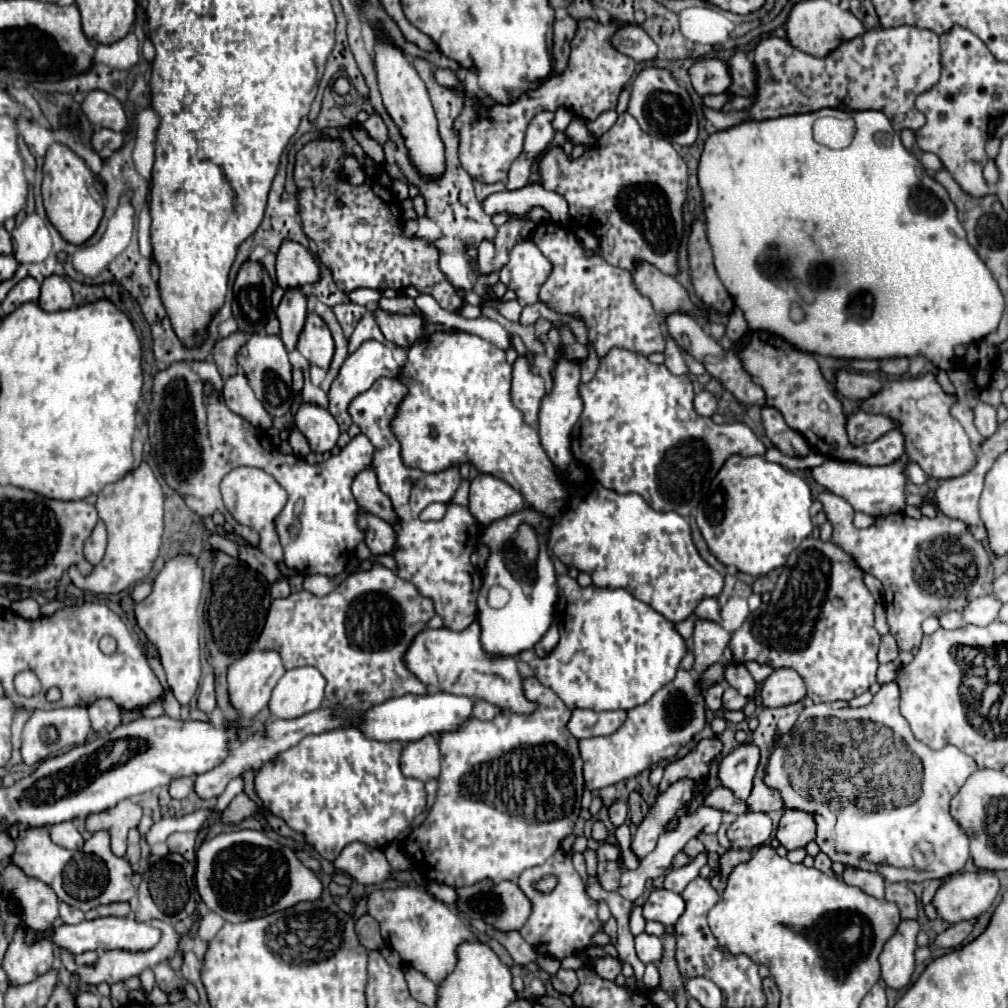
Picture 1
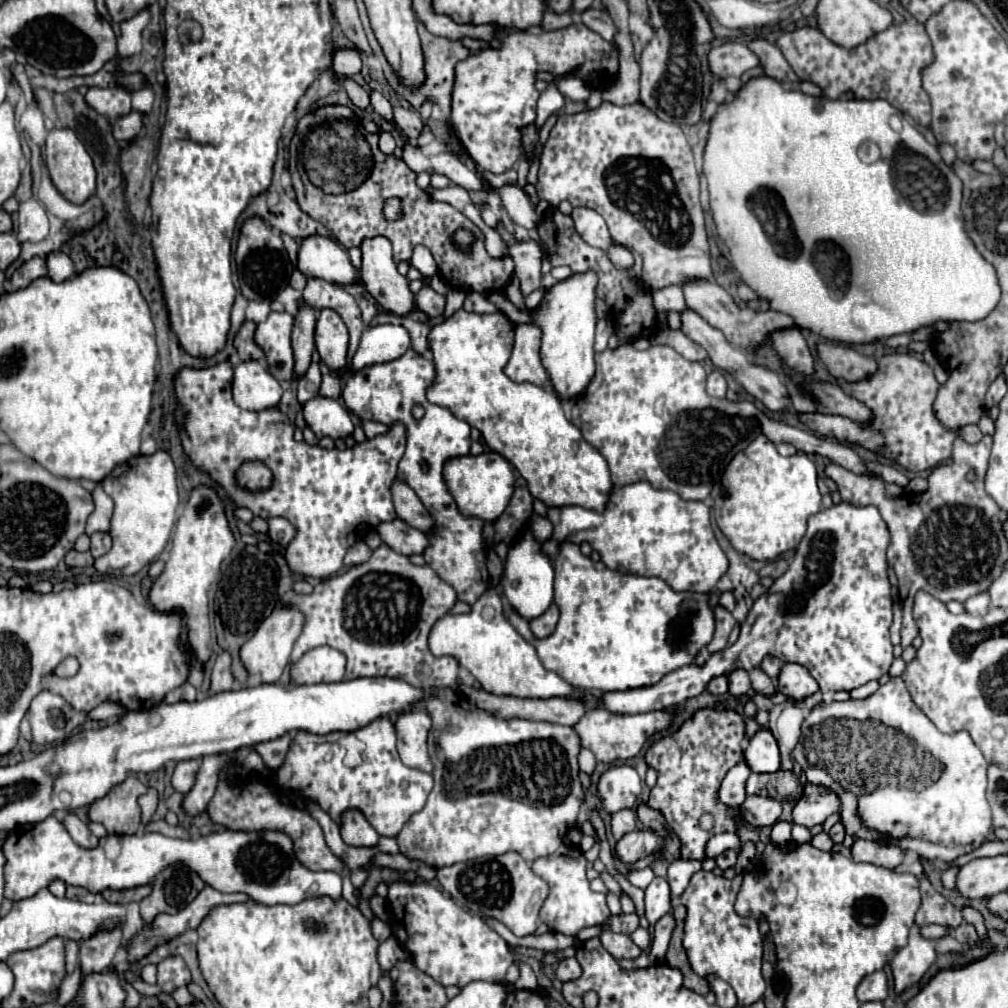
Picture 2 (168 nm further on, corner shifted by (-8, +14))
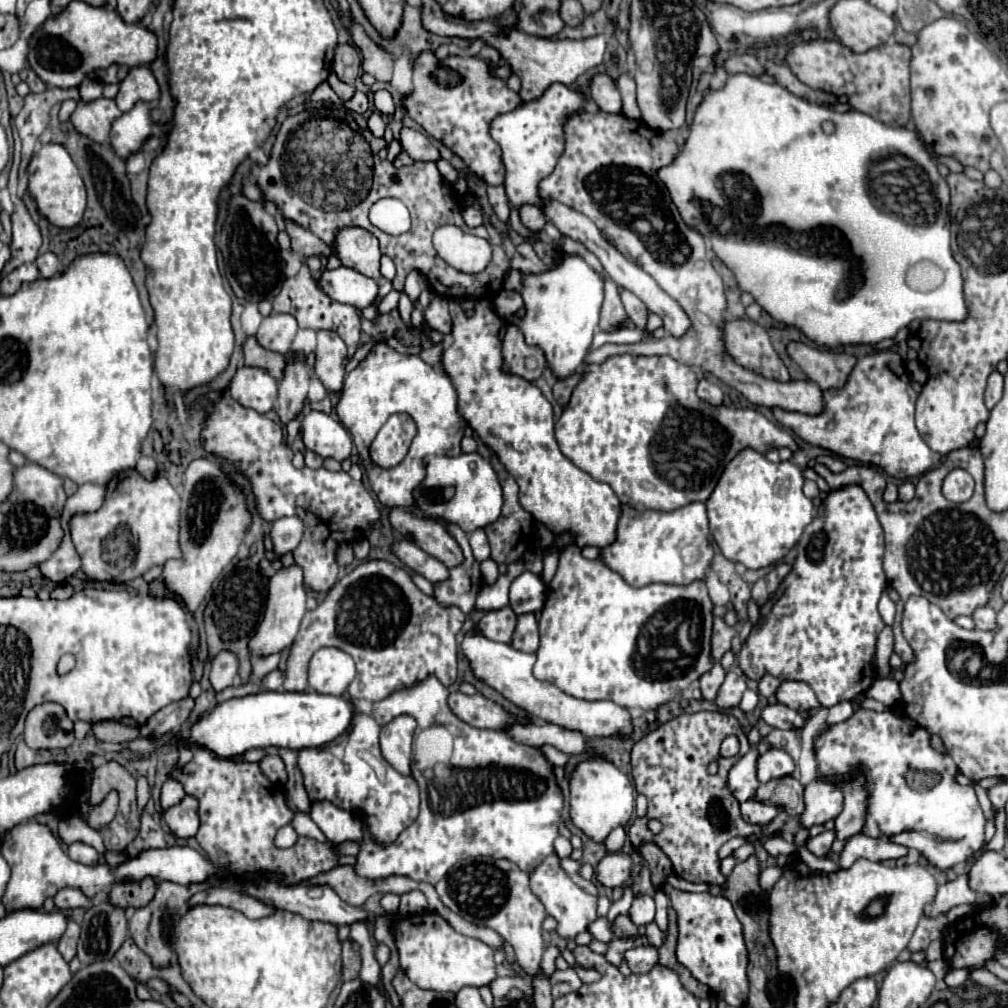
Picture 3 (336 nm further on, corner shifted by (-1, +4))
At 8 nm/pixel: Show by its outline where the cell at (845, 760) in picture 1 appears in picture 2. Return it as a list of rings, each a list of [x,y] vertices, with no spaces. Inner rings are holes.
[[[890,678],[864,700],[816,706],[810,712],[812,716],[806,718],[808,724],[804,732],[808,734],[808,740],[794,748],[792,757],[804,768],[808,782],[824,784],[830,790],[836,790],[844,806],[858,806],[858,816],[866,828],[888,834],[890,838],[902,838],[898,840],[900,848],[914,850],[926,860],[952,862],[958,856],[980,847],[981,843],[974,840],[980,836],[980,842],[984,842],[992,828],[990,806],[986,800],[988,762],[974,746],[970,734],[958,732],[950,736],[940,732],[920,708],[914,710],[914,716],[906,716],[906,726],[910,728],[904,728],[904,732],[888,728],[880,722],[870,722],[878,716],[890,714],[890,700],[912,700],[902,678]],[[838,708],[852,708],[856,710],[856,716],[866,722],[834,720],[826,716],[826,710]],[[894,734],[902,734],[902,738],[894,742]],[[890,746],[894,746],[892,754],[896,756],[890,756]],[[884,786],[888,786],[888,790],[882,790]],[[906,836],[922,840],[912,840]],[[972,842],[974,846],[952,846]]]

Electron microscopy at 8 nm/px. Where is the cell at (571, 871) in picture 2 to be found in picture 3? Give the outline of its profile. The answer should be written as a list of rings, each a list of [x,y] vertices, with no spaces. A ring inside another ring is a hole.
[[[553,852],[547,856],[533,872],[531,872],[531,890],[539,896],[539,900],[545,906],[547,916],[553,916],[557,920],[557,934],[559,938],[573,940],[577,934],[585,932],[591,922],[597,920],[597,898],[581,890],[571,876],[561,868],[559,856]]]

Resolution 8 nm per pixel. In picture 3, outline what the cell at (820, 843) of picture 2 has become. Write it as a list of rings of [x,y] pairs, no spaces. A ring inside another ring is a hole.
[[[825,830],[819,836],[807,840],[807,850],[813,852],[813,855],[817,857],[825,857],[829,854],[829,850],[831,850],[833,840],[835,840],[835,832],[833,830],[829,830],[829,832]]]

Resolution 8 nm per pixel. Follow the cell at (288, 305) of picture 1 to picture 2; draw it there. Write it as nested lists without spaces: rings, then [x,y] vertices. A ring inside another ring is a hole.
[[[302,304],[300,312],[294,318],[294,330],[292,330],[296,378],[302,378],[310,368],[314,352],[314,326],[316,326],[316,312],[310,306]]]

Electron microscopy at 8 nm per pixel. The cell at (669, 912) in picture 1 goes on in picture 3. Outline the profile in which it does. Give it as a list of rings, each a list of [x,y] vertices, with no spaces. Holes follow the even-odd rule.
[[[637,896],[631,910],[629,910],[629,916],[637,926],[645,926],[645,924],[653,922],[653,918],[655,918],[653,898],[651,896]]]

